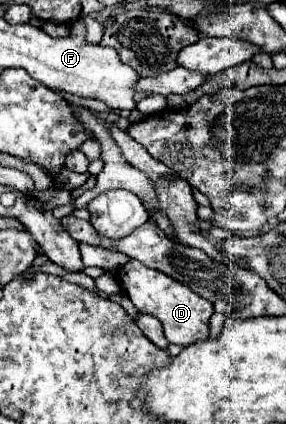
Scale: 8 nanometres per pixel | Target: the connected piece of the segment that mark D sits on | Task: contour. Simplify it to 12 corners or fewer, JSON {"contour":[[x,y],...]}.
{"contour":[[139,261],[119,271],[139,311],[169,343],[209,337],[213,305]]}

